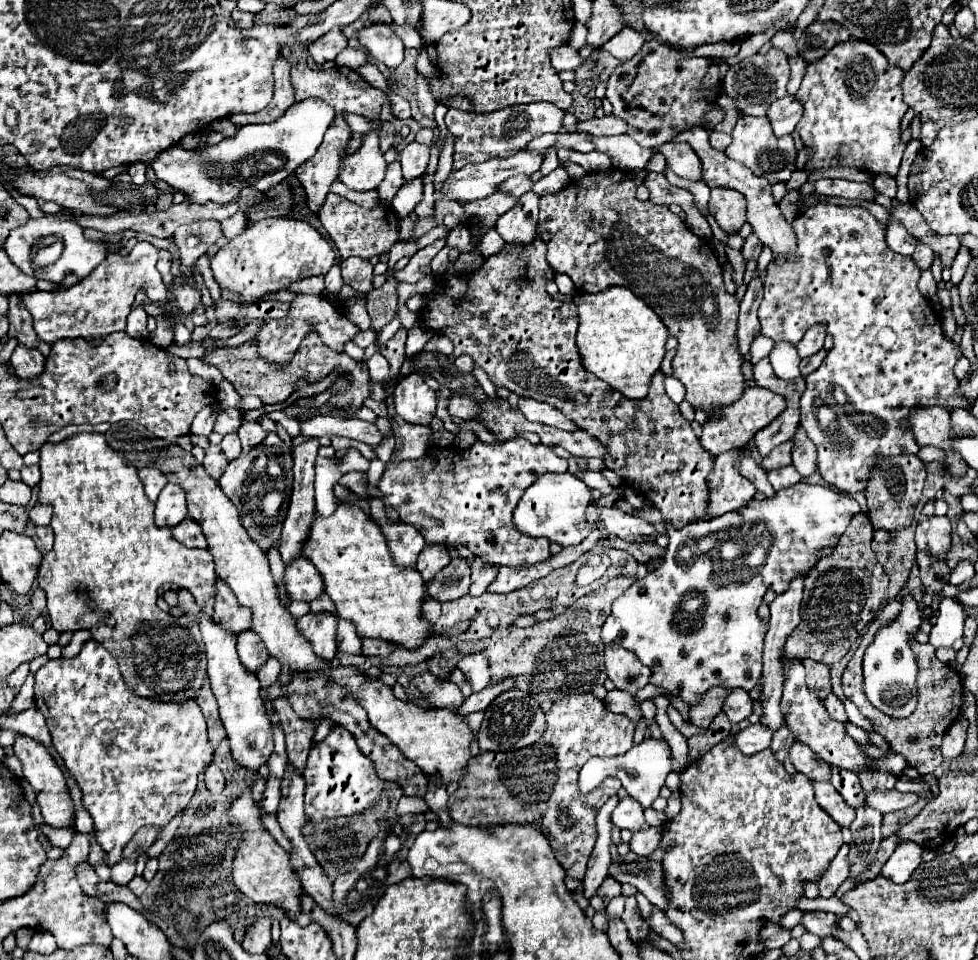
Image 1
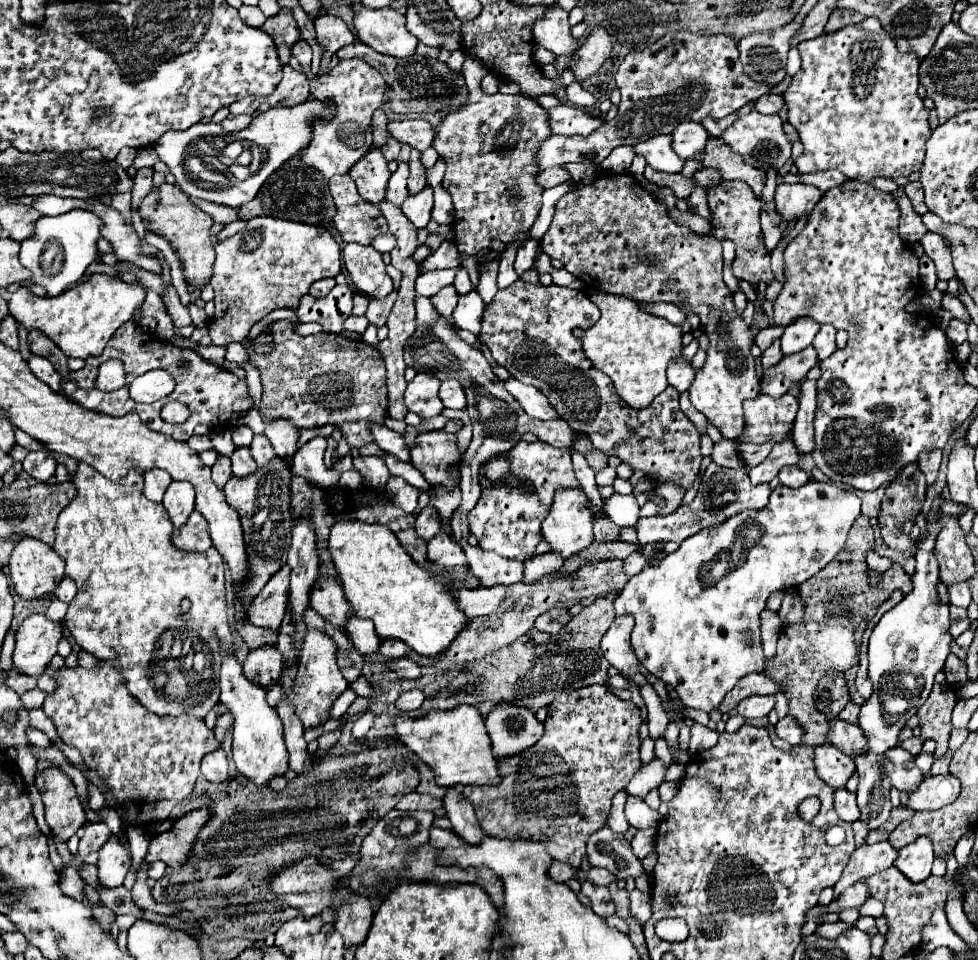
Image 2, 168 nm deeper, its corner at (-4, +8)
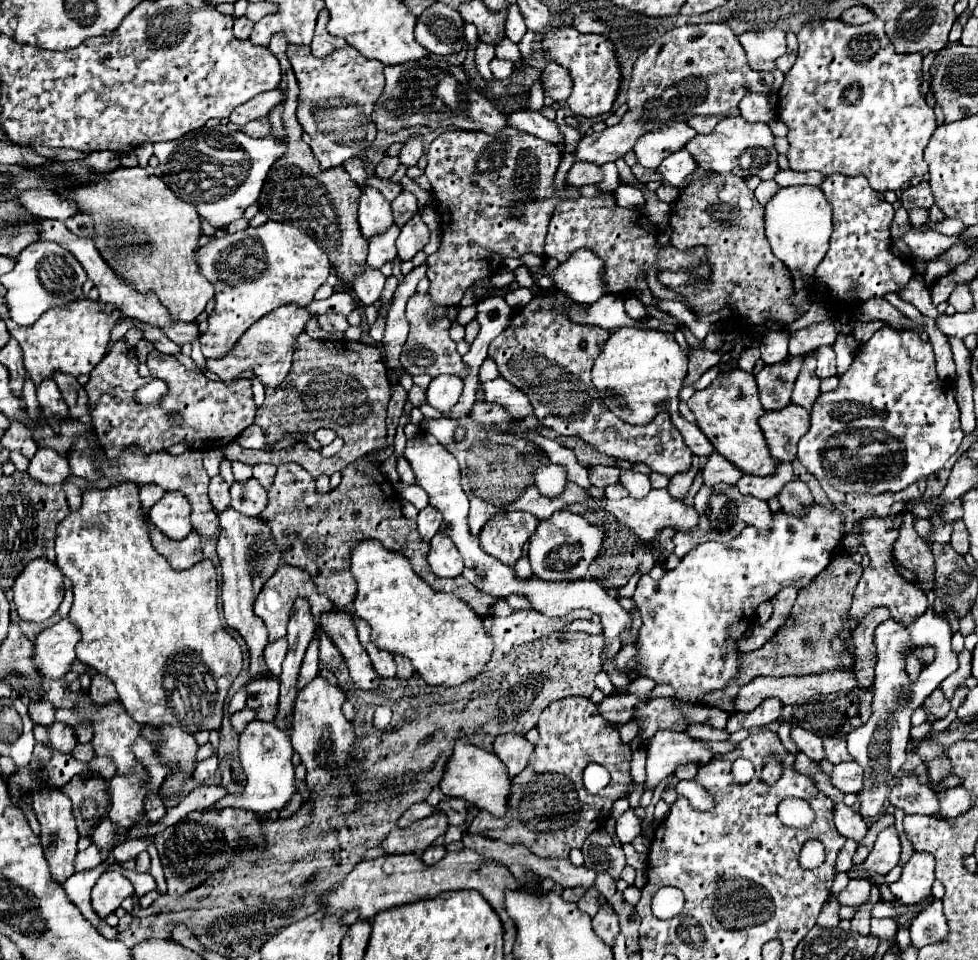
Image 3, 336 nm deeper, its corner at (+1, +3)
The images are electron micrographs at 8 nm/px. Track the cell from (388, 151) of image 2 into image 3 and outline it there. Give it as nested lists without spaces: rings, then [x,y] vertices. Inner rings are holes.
[[[386,156],[386,158],[376,166],[376,176],[378,176],[378,178],[392,178],[394,172],[398,170],[398,166],[400,166],[398,158]]]

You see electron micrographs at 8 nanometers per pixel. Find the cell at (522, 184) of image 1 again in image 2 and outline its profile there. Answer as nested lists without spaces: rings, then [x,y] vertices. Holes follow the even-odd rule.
[[[551,167],[551,169],[541,171],[541,173],[535,177],[535,181],[537,181],[543,189],[549,189],[549,187],[555,187],[555,185],[565,183],[569,177],[571,177],[571,175],[569,175],[563,167]]]

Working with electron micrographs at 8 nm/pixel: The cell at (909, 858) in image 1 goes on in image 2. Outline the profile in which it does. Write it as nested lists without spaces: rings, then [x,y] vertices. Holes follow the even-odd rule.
[[[919,837],[913,843],[899,849],[899,855],[895,859],[895,867],[911,881],[919,883],[931,875],[933,865],[933,845],[927,837]]]

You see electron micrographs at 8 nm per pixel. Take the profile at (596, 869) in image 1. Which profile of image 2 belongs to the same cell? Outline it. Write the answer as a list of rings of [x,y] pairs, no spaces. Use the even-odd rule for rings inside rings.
[[[583,881],[581,883],[581,891],[591,899],[591,907],[593,907],[593,911],[599,915],[599,917],[609,917],[609,915],[613,915],[615,913],[615,907],[613,907],[613,901],[611,901],[611,893],[609,893],[609,889],[601,889],[601,887],[595,887],[593,883],[589,883],[589,881]]]

